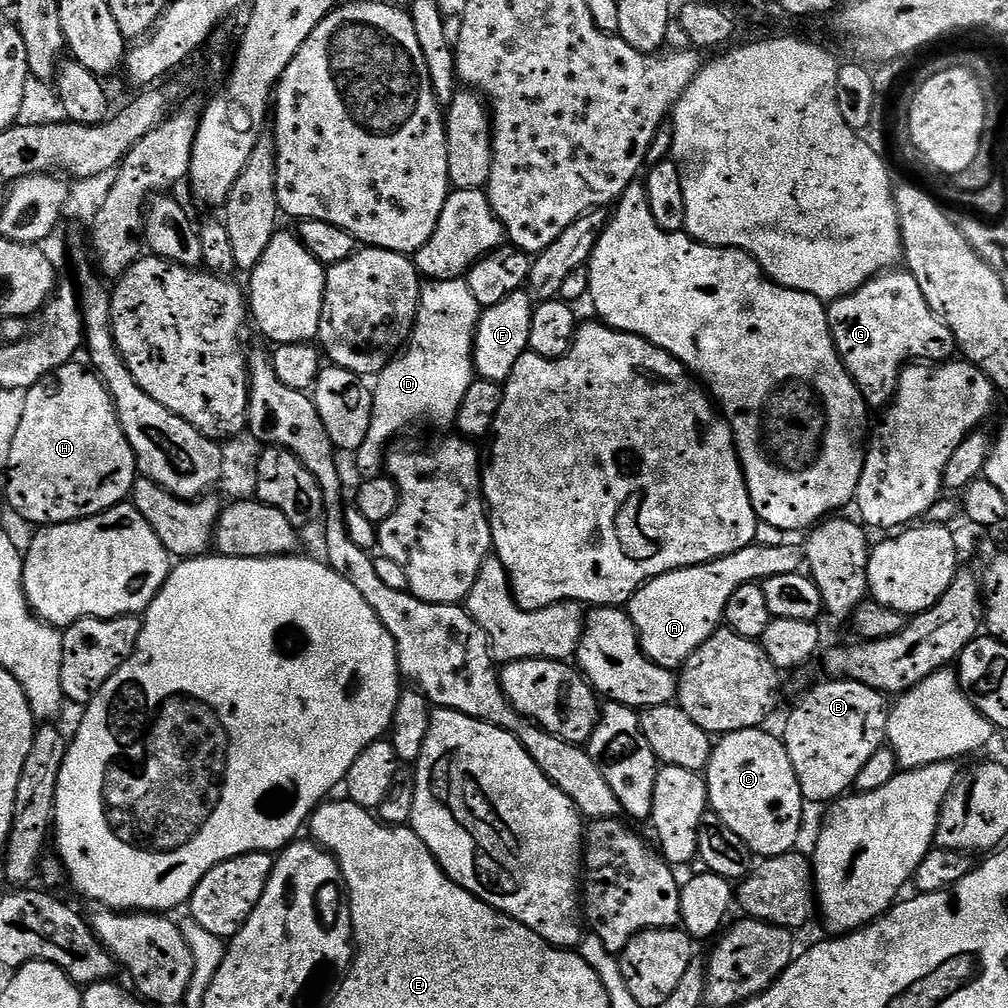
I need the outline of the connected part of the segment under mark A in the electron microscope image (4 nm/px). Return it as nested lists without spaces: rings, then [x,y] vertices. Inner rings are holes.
[[[753,542],[734,554],[726,554],[722,558],[698,566],[670,570],[666,574],[647,580],[626,605],[628,617],[632,620],[640,648],[646,654],[646,658],[663,668],[679,669],[684,661],[690,658],[690,654],[694,654],[694,650],[698,650],[698,646],[702,646],[702,642],[709,640],[724,624],[726,602],[730,602],[730,594],[734,594],[738,586],[763,582],[778,574],[794,574],[801,571],[805,563],[804,554],[797,545],[795,548],[794,544],[789,542],[782,546],[762,546]]]

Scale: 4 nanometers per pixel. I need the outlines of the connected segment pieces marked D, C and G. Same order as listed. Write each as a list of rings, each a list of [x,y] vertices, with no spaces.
[[[467,279],[428,280],[421,287],[416,324],[412,328],[406,351],[393,358],[374,377],[371,385],[370,430],[366,434],[366,442],[362,442],[362,446],[354,453],[356,464],[364,474],[381,471],[390,448],[388,440],[406,431],[415,420],[455,425],[462,398],[466,398],[466,390],[470,390],[476,376],[472,355],[481,311],[480,303],[474,294],[470,294]]]
[[[759,727],[723,733],[715,741],[706,769],[711,811],[760,858],[781,856],[799,845],[806,807],[783,739],[764,731]]]
[[[906,270],[879,272],[856,292],[827,305],[828,325],[841,362],[858,386],[869,409],[887,409],[896,398],[898,377],[913,362],[943,362],[957,355],[950,326],[926,302],[914,274]]]

